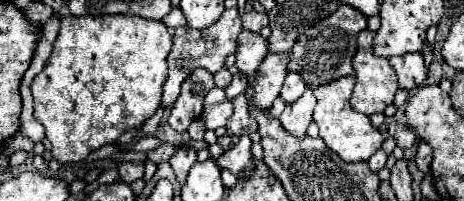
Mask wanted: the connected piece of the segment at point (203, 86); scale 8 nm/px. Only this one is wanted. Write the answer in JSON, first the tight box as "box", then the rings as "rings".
{"box":[168,68,214,132],"rings":[[[196,68],[182,82],[182,92],[180,92],[178,100],[174,102],[168,124],[178,132],[184,132],[194,120],[198,120],[202,116],[204,98],[212,88],[214,88],[212,74],[208,70],[204,70],[204,68]]]}

